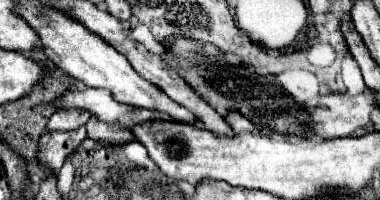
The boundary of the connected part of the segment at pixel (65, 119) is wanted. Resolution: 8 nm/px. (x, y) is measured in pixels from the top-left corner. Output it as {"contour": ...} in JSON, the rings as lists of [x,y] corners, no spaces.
{"contour":[[[62,109],[62,111],[54,113],[48,119],[46,131],[72,131],[72,129],[84,127],[88,119],[90,119],[90,113],[88,111],[78,111],[78,109],[66,111],[66,109]]]}

